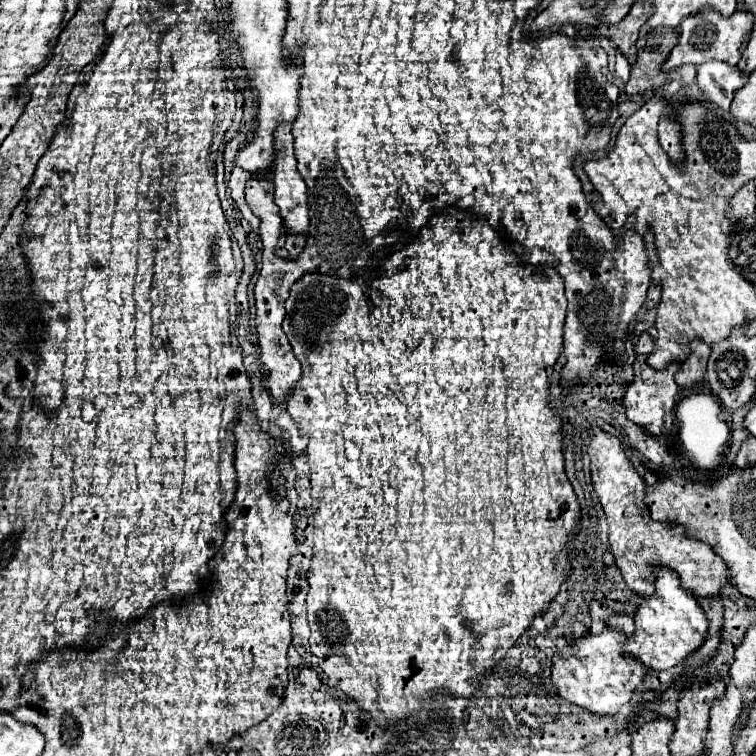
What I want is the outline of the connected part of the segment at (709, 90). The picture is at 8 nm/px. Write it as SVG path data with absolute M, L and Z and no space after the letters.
M709 61L697 67L697 85L713 107L727 111L733 93L745 85L745 77L737 67L723 61Z

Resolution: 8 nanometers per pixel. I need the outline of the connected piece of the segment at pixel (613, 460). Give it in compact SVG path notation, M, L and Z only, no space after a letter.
M593 427L591 433L593 439L587 451L591 457L591 479L595 493L603 505L605 517L609 521L609 545L627 587L643 597L653 595L655 569L661 565L675 571L679 575L681 587L693 597L719 599L721 589L729 583L727 563L717 553L713 553L713 549L707 543L687 539L681 533L681 529L653 521L649 515L649 507L645 503L647 485L623 453L619 439L611 437L599 427Z

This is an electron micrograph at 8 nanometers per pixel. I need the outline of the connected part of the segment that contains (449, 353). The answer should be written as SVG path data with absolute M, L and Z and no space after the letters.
M447 209L443 215L433 217L433 221L421 229L419 237L413 239L411 243L403 243L393 247L385 257L379 261L379 277L375 277L371 283L361 283L359 279L337 279L329 275L303 275L299 281L293 283L291 295L285 301L287 317L283 321L283 331L289 337L289 343L293 347L295 357L299 359L303 367L303 377L297 385L293 385L293 395L287 401L287 413L293 419L293 423L309 435L309 445L307 445L307 457L309 457L309 467L311 467L311 497L313 497L313 527L315 527L315 555L313 563L309 569L309 595L307 595L307 621L311 627L311 637L309 637L309 647L311 653L319 659L319 667L325 671L329 677L329 685L333 689L343 691L349 699L353 699L363 711L367 711L377 727L381 729L395 728L395 723L409 717L415 709L421 709L423 701L427 697L437 697L437 693L447 693L451 697L465 697L471 699L473 693L479 687L479 681L483 675L491 673L493 667L501 663L501 659L507 655L511 647L517 645L519 637L531 627L533 619L537 615L543 615L551 601L559 595L559 589L563 581L567 581L569 573L573 571L571 561L575 557L575 551L569 549L567 545L575 545L575 537L579 535L581 527L581 507L577 501L577 495L565 475L563 467L563 435L561 435L561 419L557 415L557 409L549 401L549 367L555 367L561 349L563 349L563 323L565 323L565 309L567 309L567 299L563 293L563 281L561 277L549 269L549 267L535 267L535 265L523 265L509 249L505 249L505 243L497 233L491 229L487 221L475 221L471 213L461 213L459 209Z

